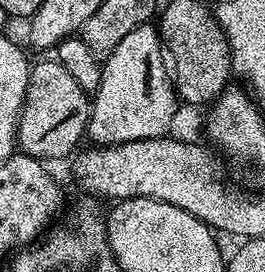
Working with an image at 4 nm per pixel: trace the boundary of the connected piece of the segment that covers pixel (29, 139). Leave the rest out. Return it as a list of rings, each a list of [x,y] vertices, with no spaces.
[[[55,59],[40,61],[28,70],[26,99],[20,112],[20,122],[16,128],[16,143],[19,152],[29,157],[64,157],[75,154],[76,144],[85,140],[88,131],[90,95],[80,86],[78,79],[62,67]]]

